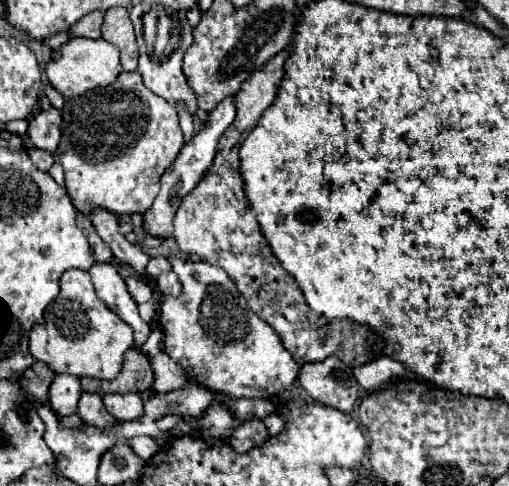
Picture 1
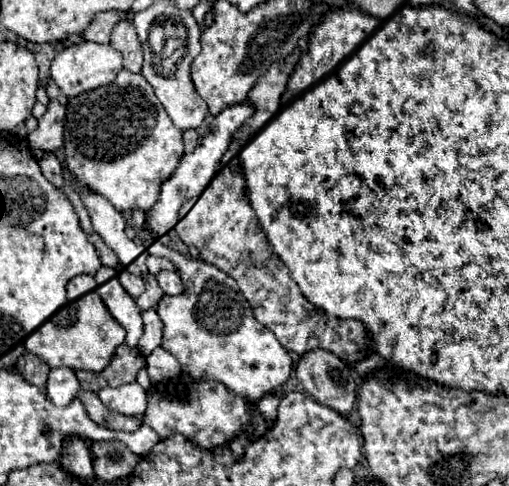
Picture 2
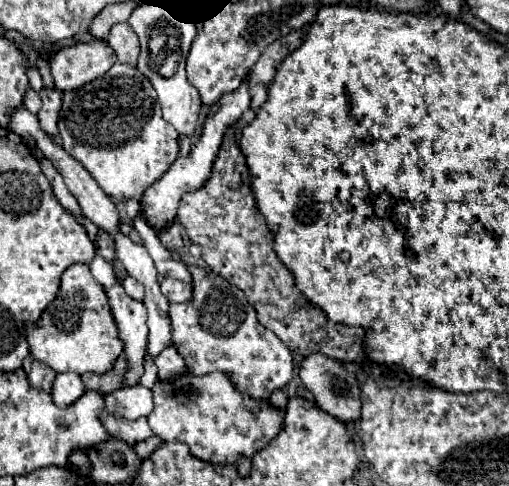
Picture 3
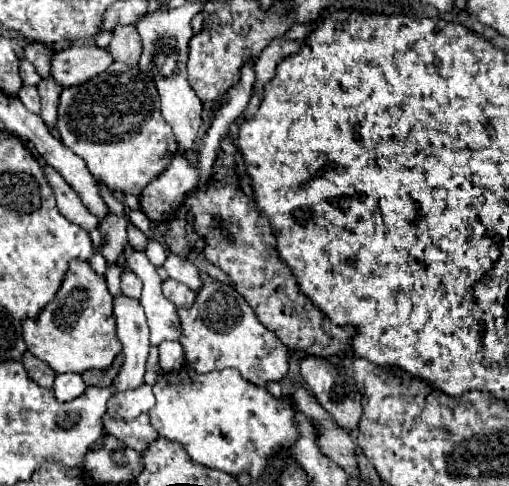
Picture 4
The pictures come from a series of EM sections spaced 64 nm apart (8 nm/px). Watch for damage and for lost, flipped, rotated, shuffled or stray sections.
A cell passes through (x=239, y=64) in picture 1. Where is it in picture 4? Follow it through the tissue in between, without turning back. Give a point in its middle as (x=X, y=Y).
(x=235, y=32)

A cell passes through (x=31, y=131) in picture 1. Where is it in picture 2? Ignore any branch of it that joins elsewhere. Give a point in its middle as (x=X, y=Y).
(x=49, y=137)

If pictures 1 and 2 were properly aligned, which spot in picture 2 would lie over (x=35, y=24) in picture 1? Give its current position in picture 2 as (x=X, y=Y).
(x=37, y=26)

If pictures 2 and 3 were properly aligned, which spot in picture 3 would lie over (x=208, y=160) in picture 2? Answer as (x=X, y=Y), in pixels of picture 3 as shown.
(x=203, y=154)

